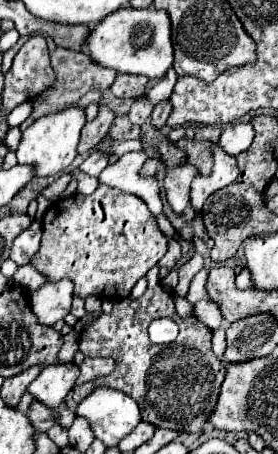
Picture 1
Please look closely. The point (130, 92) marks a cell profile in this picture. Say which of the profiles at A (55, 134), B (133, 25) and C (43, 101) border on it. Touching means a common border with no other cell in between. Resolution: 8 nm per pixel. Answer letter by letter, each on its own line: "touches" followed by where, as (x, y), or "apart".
A: apart
B: touches (134, 74)
C: touches (113, 82)

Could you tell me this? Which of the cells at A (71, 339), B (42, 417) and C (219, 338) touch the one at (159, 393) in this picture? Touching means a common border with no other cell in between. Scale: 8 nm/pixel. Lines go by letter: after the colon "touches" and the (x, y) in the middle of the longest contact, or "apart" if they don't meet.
A: touches (78, 341)
B: apart
C: touches (211, 348)

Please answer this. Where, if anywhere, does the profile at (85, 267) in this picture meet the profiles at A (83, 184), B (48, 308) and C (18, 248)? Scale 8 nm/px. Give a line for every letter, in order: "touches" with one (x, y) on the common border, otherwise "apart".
A: touches (89, 194)
B: touches (63, 278)
C: touches (39, 243)

